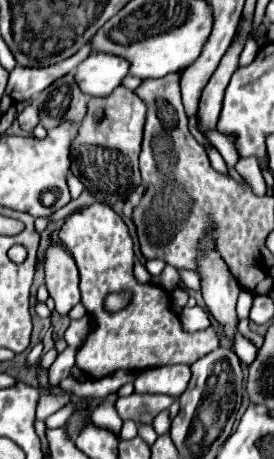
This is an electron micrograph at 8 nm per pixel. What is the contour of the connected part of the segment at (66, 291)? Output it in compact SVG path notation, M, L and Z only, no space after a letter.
M59 244L47 248L45 256L45 282L49 296L55 300L55 310L59 314L69 314L69 310L81 301L75 260Z

